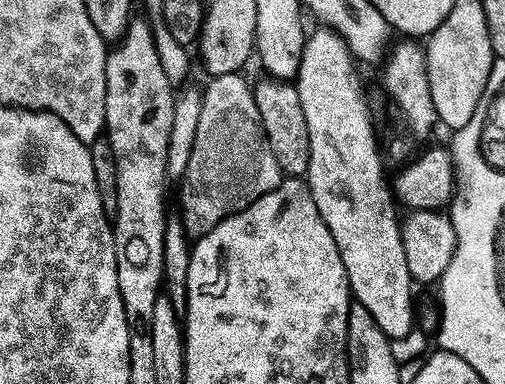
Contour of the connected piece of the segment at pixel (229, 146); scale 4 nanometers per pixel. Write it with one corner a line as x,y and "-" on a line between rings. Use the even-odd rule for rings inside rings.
231,73
230,75
218,75
211,78
207,82
208,86
202,89
202,116
198,119
198,131
194,135
194,147
190,151
190,163
186,163
186,171
184,172
180,185
180,205
184,210
179,210
179,216
184,221
185,229
189,238
195,239
203,237
205,233
212,230
215,225
222,219
233,217
235,213
241,213
247,205
252,205
262,195
266,195
271,189
277,189
282,180
282,174
278,167
278,159
274,159
274,151
270,151
270,143
266,139
266,135
262,131
262,123
258,119
258,103
254,103
254,95
252,94
252,85
250,81
244,78
240,73

